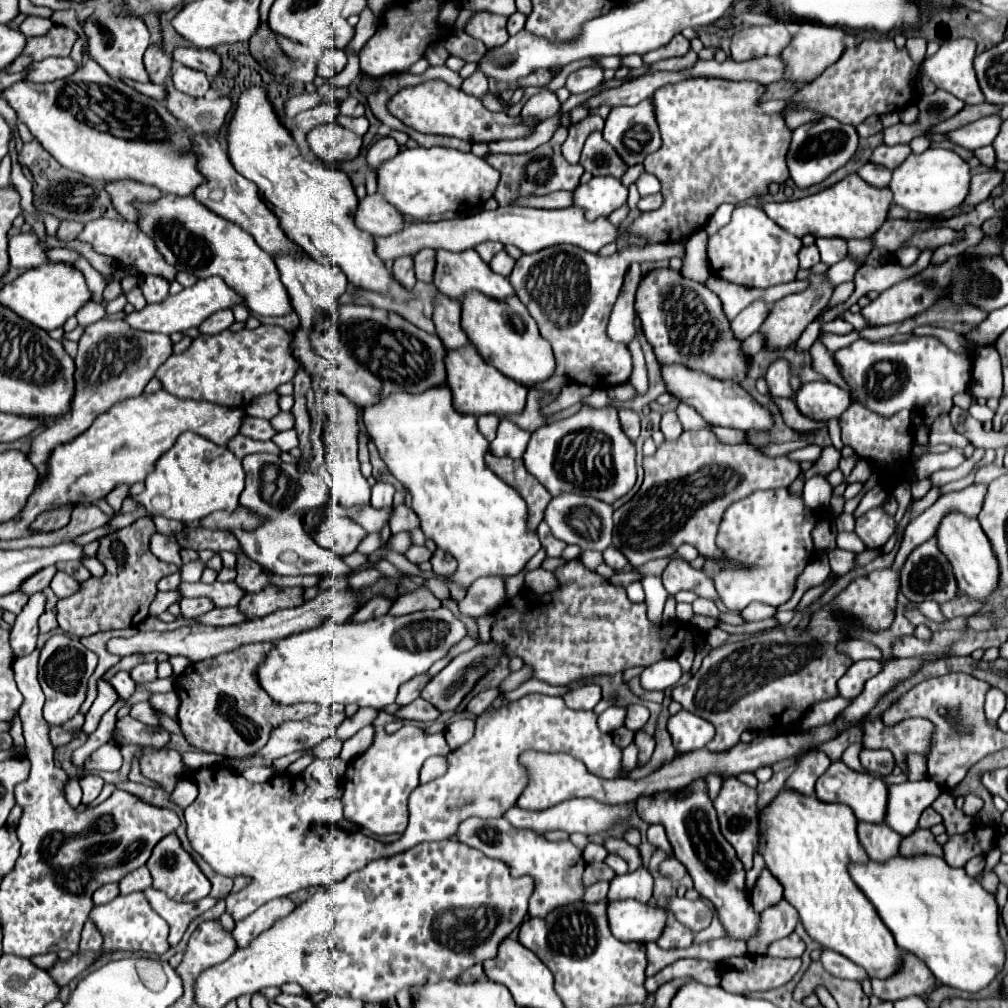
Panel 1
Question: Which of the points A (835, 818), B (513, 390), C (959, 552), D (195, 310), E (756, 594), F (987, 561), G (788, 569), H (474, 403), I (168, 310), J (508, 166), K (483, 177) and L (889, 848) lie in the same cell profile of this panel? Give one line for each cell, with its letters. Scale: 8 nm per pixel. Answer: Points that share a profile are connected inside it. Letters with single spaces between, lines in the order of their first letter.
A
B H
C F
D I
E G
J
K
L

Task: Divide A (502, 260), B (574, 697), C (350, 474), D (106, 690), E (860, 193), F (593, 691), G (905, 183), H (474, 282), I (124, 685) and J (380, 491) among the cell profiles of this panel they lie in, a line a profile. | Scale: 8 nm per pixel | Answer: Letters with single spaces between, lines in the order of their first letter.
A
B F
C
D
E
G
H
I
J

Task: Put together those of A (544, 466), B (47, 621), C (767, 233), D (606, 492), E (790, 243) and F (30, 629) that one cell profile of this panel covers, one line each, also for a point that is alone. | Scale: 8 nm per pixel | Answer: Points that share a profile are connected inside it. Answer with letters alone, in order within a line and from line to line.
A D
B
C E
F

